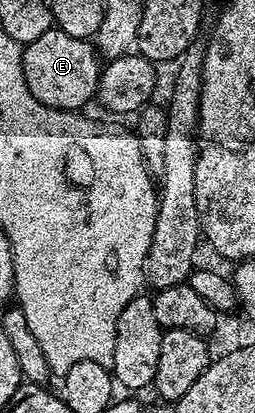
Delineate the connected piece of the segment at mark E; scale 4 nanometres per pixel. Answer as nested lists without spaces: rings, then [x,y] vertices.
[[[54,25],[47,33],[43,33],[43,37],[24,44],[21,64],[27,89],[35,101],[56,111],[75,112],[80,112],[85,109],[81,107],[94,102],[103,63],[90,40],[71,37]]]

